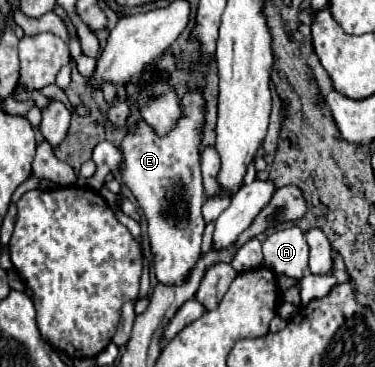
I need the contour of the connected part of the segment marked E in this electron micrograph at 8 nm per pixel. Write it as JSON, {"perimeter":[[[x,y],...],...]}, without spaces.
{"perimeter":[[[187,89],[183,113],[177,125],[167,135],[157,135],[143,119],[121,141],[121,181],[131,189],[147,219],[147,239],[153,255],[155,277],[161,285],[181,285],[187,281],[201,253],[201,237],[205,221],[201,207],[205,189],[199,169],[199,143],[205,123],[205,97],[201,89]]]}

